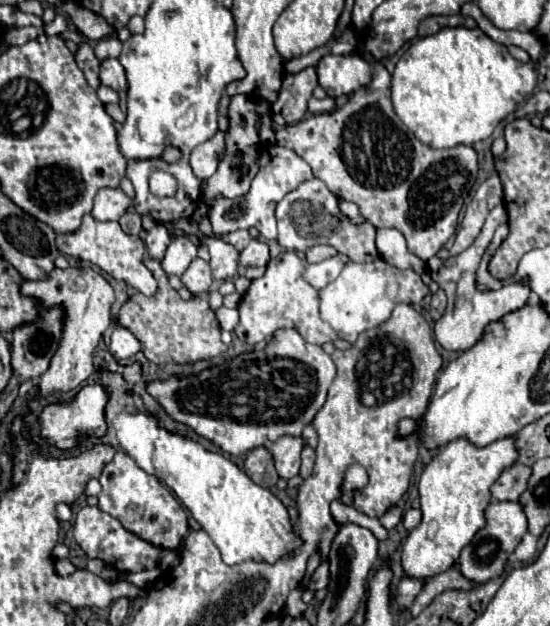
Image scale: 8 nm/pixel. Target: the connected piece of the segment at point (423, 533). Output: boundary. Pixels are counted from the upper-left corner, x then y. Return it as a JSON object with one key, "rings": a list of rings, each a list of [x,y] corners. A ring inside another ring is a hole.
{"rings":[[[502,438],[490,446],[476,448],[468,440],[454,440],[438,450],[420,476],[422,522],[410,530],[402,546],[404,574],[416,580],[432,578],[458,560],[460,550],[484,526],[484,508],[490,502],[488,486],[500,476],[500,470],[512,466],[518,458],[514,438]]]}

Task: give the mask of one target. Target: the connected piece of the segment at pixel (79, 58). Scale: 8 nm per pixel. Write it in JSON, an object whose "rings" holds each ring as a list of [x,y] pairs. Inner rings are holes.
{"rings":[[[82,42],[78,44],[78,50],[76,50],[76,64],[80,66],[80,70],[84,72],[88,84],[92,88],[98,88],[100,86],[100,80],[98,80],[98,72],[100,72],[100,60],[94,56],[94,50],[90,44]]]}

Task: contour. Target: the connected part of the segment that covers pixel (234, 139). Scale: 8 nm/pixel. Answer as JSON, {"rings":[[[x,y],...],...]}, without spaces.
{"rings":[[[232,96],[228,106],[228,130],[226,130],[226,152],[218,164],[216,174],[206,180],[204,204],[212,206],[218,196],[238,198],[250,190],[250,182],[258,174],[258,156],[260,156],[260,138],[256,132],[256,104],[250,98]]]}

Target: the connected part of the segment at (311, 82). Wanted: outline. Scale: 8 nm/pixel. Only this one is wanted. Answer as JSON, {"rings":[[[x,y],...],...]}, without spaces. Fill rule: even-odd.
{"rings":[[[308,66],[296,74],[286,72],[282,76],[282,90],[278,100],[270,106],[272,120],[280,126],[296,124],[306,116],[306,104],[318,86],[316,68]]]}

